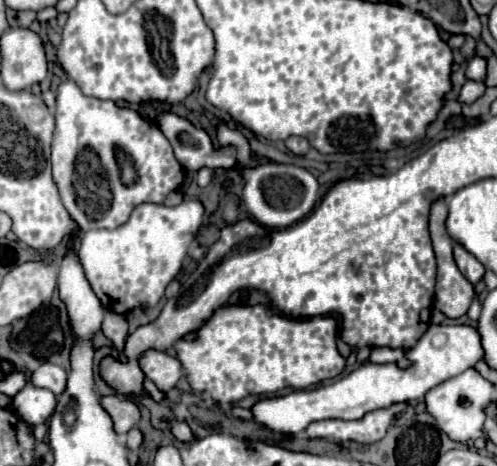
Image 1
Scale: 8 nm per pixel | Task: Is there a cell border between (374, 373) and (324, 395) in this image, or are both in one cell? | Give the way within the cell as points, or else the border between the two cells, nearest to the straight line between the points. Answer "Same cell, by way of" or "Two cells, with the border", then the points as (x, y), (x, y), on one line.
Same cell, by way of (349, 383)

